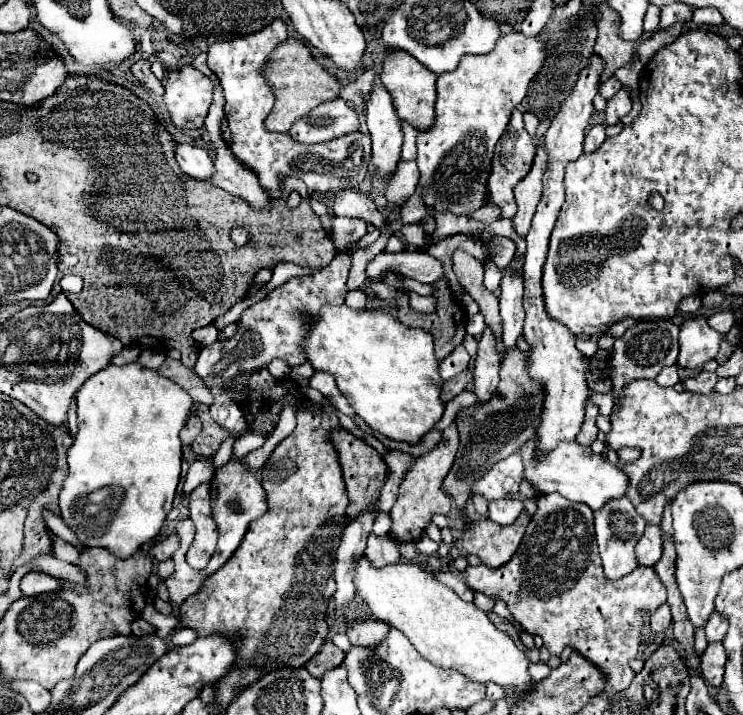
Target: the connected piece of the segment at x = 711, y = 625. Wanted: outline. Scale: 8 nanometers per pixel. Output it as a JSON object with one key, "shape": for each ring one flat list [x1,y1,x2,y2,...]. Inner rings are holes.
{"shape":[[717,611,709,617,707,625,705,625,705,633,707,633,707,641,713,643,713,641,723,641,725,633,727,633,727,619,723,619,723,615,719,615]]}

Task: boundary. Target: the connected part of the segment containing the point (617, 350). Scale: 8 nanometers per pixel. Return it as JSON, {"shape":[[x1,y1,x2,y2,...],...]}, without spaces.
{"shape":[[651,319,641,321,635,327,627,329,613,345,613,357,611,357,611,381,613,381,613,393,617,395,617,401,613,405,613,413,621,407,621,395,623,387,635,379,655,379,657,373,667,367,675,365,677,353,679,353,679,325,671,319]]}

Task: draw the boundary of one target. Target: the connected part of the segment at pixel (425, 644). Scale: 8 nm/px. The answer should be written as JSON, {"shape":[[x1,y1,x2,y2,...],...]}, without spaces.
{"shape":[[363,557,355,565,355,585,371,613,403,631,427,661,455,669,475,683,487,685,491,681,503,689,511,687,517,697,527,697,535,691,535,683,529,675,531,661,515,647,513,639,505,631,499,631,481,609,435,581,435,577,417,563,401,561,377,569]]}

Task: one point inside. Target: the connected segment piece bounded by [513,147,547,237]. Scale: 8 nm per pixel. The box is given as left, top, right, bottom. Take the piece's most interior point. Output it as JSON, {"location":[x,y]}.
{"location":[527,194]}

